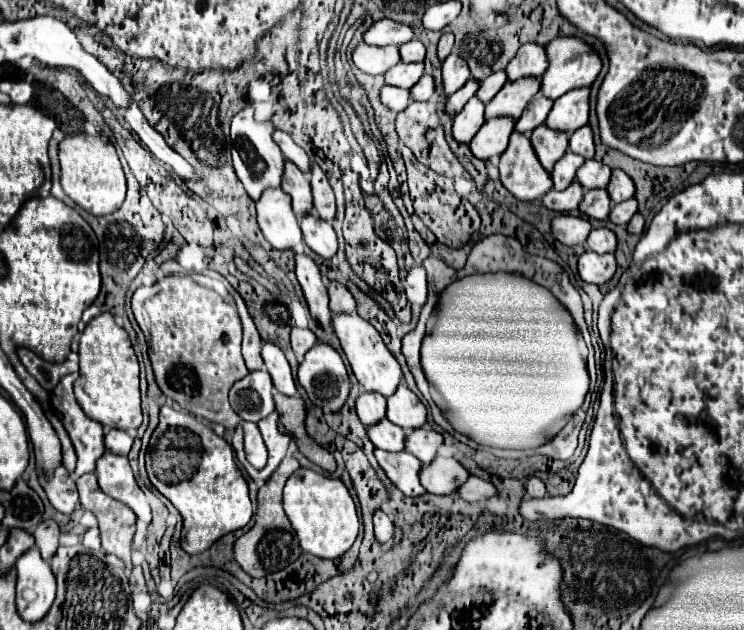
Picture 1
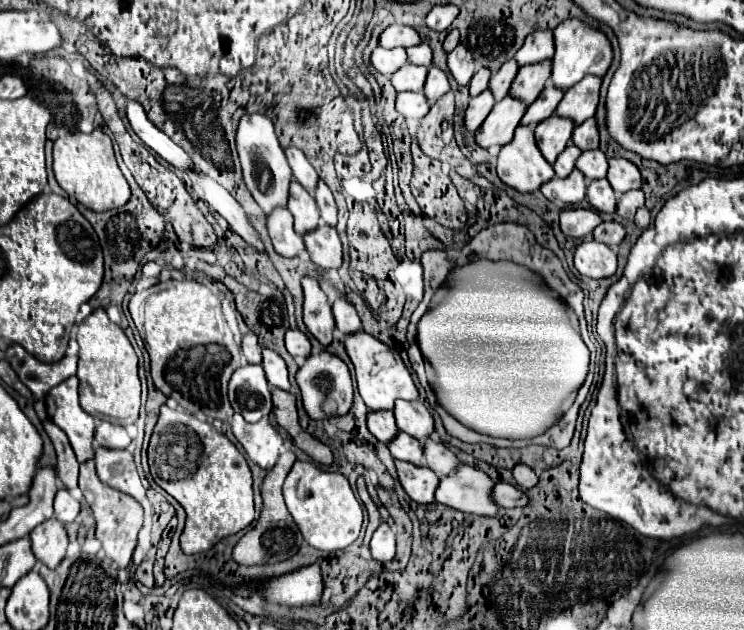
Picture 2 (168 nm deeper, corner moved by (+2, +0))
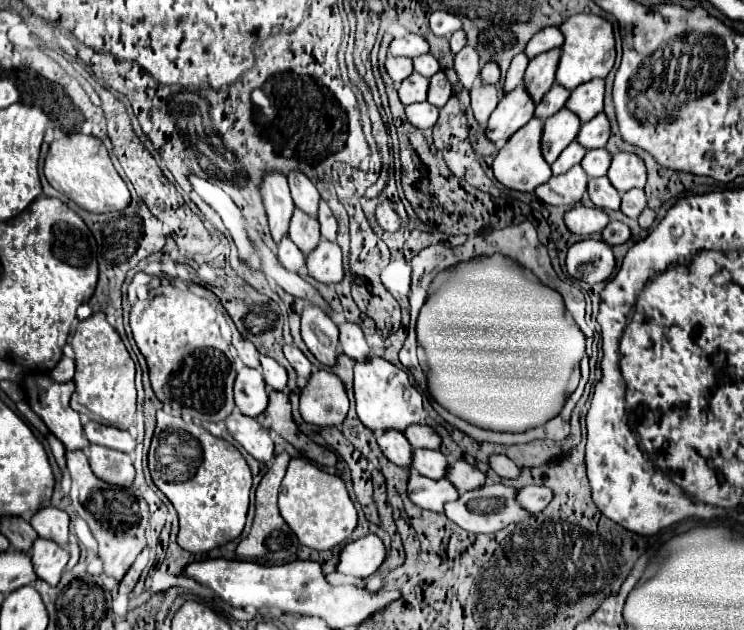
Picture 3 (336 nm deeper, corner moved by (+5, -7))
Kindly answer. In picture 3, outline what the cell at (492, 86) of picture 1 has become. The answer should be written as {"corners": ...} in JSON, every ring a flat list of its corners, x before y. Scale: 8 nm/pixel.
{"corners":[[523,53,515,55,515,59,513,59,511,65,509,65,509,71,507,71,503,89,501,89,501,97,503,97,505,93,513,91,517,85,521,85,521,81,523,81,523,73,525,73,525,69,527,69,527,63,529,63,529,59,527,59]]}

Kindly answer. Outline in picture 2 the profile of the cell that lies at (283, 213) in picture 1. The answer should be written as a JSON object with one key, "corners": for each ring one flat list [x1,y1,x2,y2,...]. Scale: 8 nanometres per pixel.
{"corners":[[278,208,268,216,268,232,278,254,294,258,304,250,304,240,292,228,292,216,286,208]]}

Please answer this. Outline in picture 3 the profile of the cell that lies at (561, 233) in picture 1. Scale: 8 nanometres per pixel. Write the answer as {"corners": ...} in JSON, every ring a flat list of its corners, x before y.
{"corners":[[577,205,573,209,569,209,565,213,565,225,573,235,581,235,581,237,591,237,591,235,599,235,605,225,609,223,607,213,599,211,597,207,583,207]]}

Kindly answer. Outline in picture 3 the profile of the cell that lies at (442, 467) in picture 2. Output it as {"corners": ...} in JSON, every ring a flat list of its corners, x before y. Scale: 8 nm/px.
{"corners":[[453,461,451,467,447,467,445,477,457,487,459,493,465,493,465,491,485,485,485,475,477,467,471,467,465,461]]}

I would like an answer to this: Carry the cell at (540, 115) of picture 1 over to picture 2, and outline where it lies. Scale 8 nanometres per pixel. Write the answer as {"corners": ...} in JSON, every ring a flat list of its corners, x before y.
{"corners":[[548,82,544,92,536,98,536,102,528,106,528,110,526,110,524,118,522,118,522,124,524,126,536,126,542,120,550,118,554,114,554,110,556,110,558,102,562,100,562,96,564,96,564,90,560,90,560,88,556,88,554,84]]}

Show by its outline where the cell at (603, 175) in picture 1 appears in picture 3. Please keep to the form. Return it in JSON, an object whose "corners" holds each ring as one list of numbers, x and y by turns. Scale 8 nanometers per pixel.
{"corners":[[607,149,587,151,587,155,581,161,581,167,589,177,603,177,609,165,611,165,611,155,607,153]]}

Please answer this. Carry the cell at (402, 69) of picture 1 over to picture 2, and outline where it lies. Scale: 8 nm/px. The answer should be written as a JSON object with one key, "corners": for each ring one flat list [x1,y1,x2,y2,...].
{"corners":[[406,64,398,72,392,74,392,86,396,88,396,92,406,92,406,90,418,92,418,90,424,88,426,74,428,74,426,68,414,66,414,64]]}

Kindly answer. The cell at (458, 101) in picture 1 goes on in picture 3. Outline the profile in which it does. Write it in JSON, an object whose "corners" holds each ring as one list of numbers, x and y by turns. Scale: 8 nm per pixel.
{"corners":[[487,63,483,69,481,69,481,83,487,83,487,85,495,85,499,83,499,67,497,63]]}

